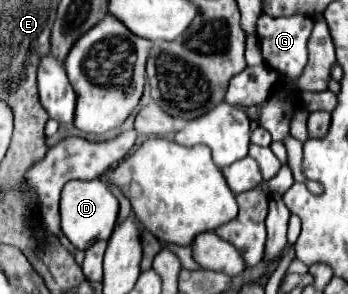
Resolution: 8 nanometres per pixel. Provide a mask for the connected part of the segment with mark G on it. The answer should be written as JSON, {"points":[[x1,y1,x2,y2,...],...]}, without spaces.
{"points":[[259,16,257,20,257,38,261,46,261,54,267,66,277,70,279,74,285,74,287,78,297,78,305,64,307,64,307,40,313,30,313,18,309,16,281,16,281,18,269,18]]}

